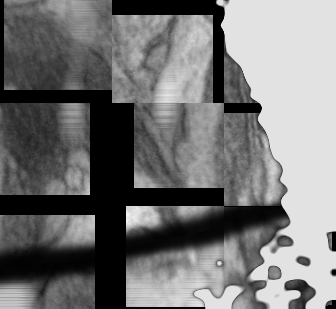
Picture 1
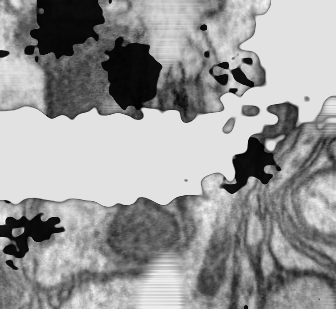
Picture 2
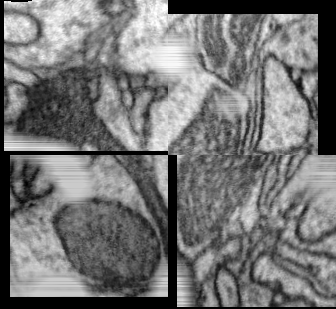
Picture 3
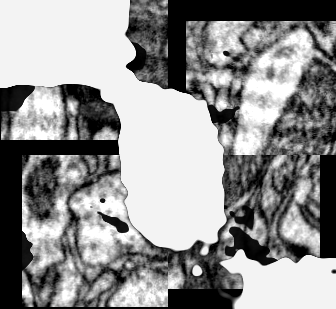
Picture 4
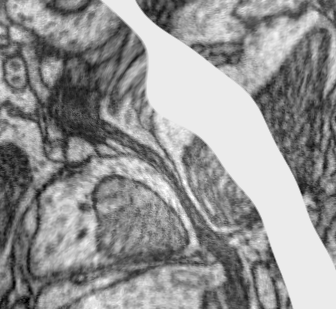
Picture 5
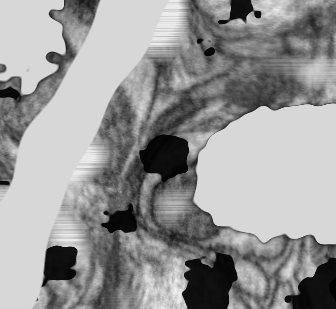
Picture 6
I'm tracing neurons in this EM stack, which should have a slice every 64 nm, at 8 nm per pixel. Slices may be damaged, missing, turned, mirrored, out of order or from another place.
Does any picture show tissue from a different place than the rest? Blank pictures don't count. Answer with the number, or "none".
none

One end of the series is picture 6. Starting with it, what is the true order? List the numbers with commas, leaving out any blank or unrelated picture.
6, 5, 3, 4, 1, 2

